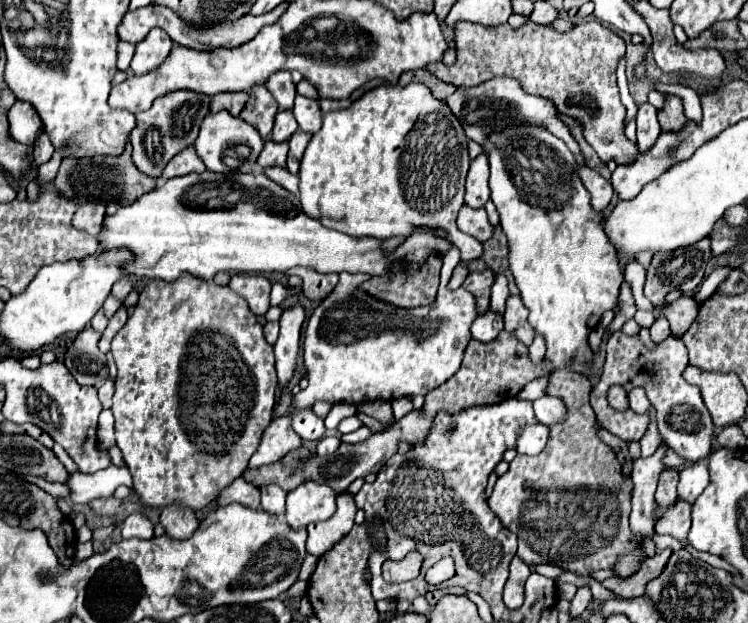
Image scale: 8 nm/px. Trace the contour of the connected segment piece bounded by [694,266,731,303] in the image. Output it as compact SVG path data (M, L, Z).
M725 266L713 271L701 284L700 290L694 296L698 303L702 303L708 299L717 289L719 284L723 282L730 272L730 267Z

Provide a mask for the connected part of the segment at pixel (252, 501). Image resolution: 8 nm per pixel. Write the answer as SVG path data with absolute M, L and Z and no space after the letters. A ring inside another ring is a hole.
M236 478L230 486L224 488L224 492L218 494L216 502L218 502L218 506L228 506L232 502L238 502L238 504L244 504L252 510L258 510L260 508L260 494L254 484L248 484L244 478Z

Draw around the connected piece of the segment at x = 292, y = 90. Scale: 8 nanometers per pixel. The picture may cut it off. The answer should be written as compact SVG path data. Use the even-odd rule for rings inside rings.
M274 72L272 76L268 76L268 80L266 80L264 86L266 86L266 88L270 90L270 94L276 98L276 102L278 102L278 106L280 106L282 110L292 108L294 98L296 98L296 86L294 86L294 82L292 82L290 72Z

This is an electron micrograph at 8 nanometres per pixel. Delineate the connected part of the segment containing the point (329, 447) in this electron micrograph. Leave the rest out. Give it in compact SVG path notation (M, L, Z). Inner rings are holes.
M324 436L316 446L318 456L328 456L334 452L336 452L336 436Z

